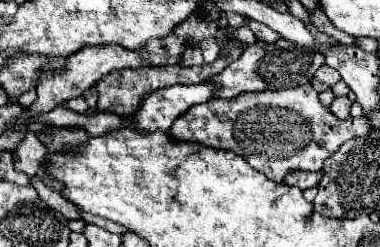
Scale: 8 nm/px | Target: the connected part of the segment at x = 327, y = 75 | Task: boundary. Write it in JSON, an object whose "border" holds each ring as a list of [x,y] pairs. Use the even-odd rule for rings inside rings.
{"border":[[[324,65],[324,67],[320,67],[320,69],[316,71],[314,79],[320,79],[322,83],[326,83],[326,85],[332,87],[332,85],[336,85],[336,83],[340,81],[340,75],[338,75],[332,67],[326,67],[326,65]]]}

